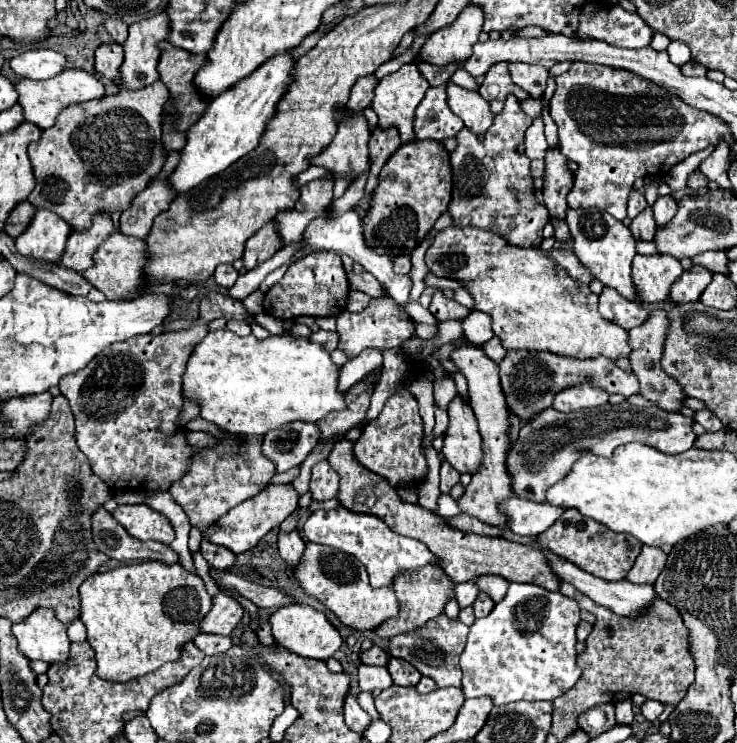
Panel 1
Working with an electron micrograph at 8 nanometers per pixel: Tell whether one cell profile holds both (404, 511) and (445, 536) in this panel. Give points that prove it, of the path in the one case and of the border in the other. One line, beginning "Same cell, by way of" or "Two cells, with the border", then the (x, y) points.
Same cell, by way of (424, 526)

